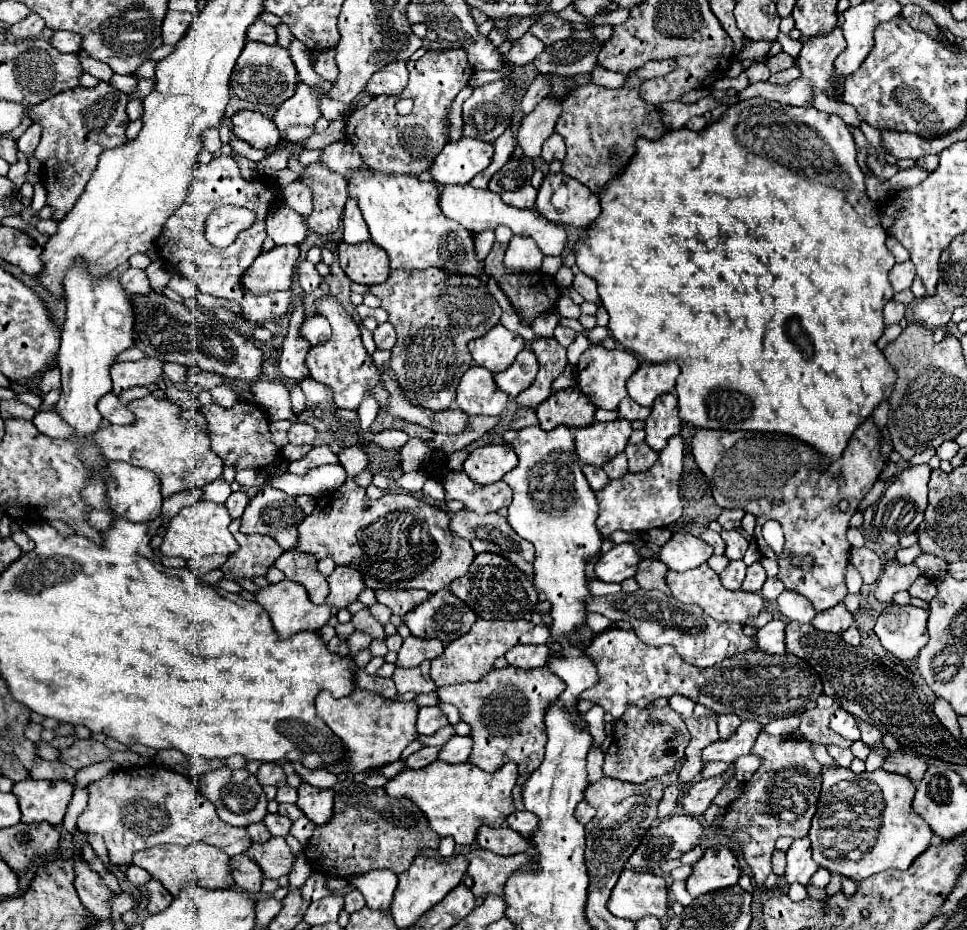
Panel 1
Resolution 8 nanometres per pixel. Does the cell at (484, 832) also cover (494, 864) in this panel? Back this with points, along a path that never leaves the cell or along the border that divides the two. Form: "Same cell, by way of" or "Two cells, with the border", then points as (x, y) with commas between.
Two cells, with the border (475, 845), (481, 846), (483, 849), (488, 849), (489, 851), (496, 853), (497, 855), (504, 856), (516, 855), (517, 853), (525, 852)

